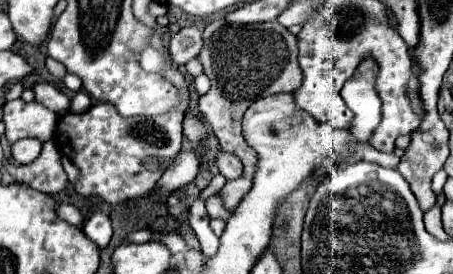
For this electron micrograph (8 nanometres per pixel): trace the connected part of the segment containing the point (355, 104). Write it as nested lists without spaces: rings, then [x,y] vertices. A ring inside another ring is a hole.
[[[364,58],[356,74],[342,88],[342,98],[354,114],[348,134],[362,144],[370,140],[376,126],[382,122],[382,98],[376,90],[376,78],[378,62],[374,58]]]

